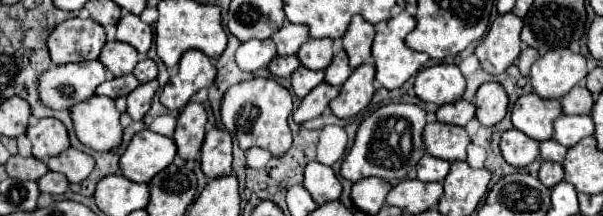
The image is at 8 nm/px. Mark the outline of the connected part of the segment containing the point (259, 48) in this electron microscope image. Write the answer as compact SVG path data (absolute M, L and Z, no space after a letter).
M251 39L251 41L245 41L239 49L237 49L237 65L239 69L243 71L257 71L257 69L263 69L269 65L269 61L277 55L277 49L275 49L275 43L271 39L265 39L265 41L259 41L259 39Z

